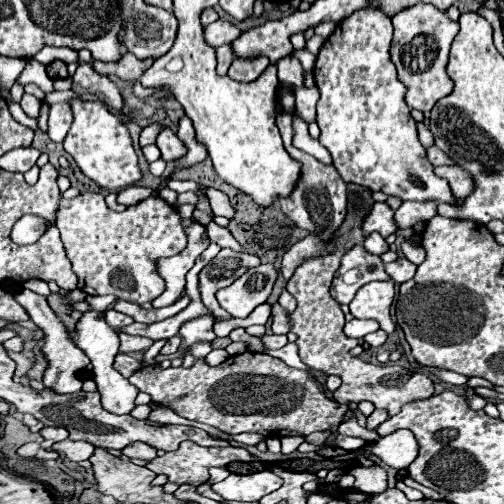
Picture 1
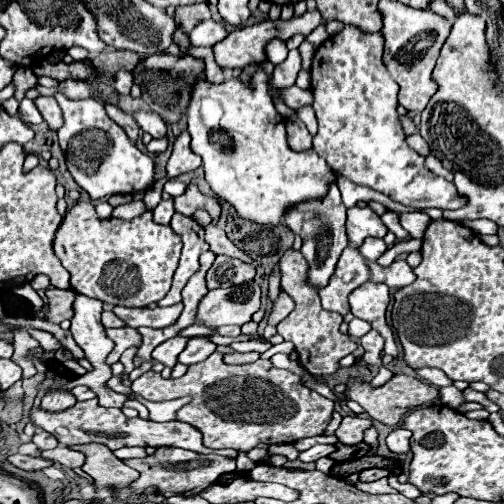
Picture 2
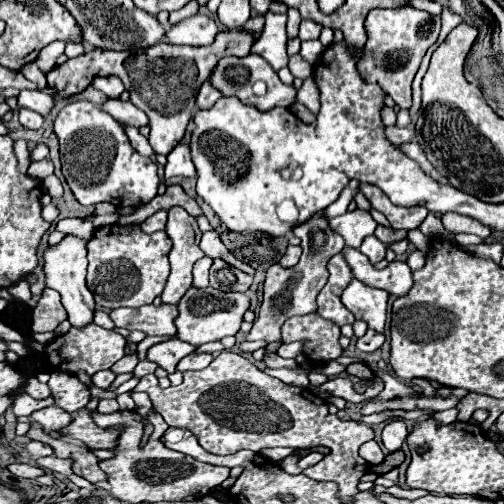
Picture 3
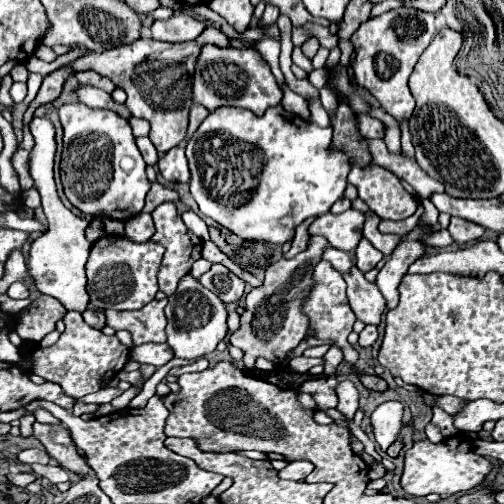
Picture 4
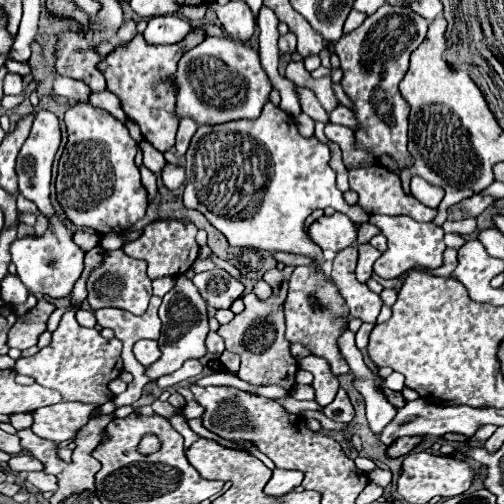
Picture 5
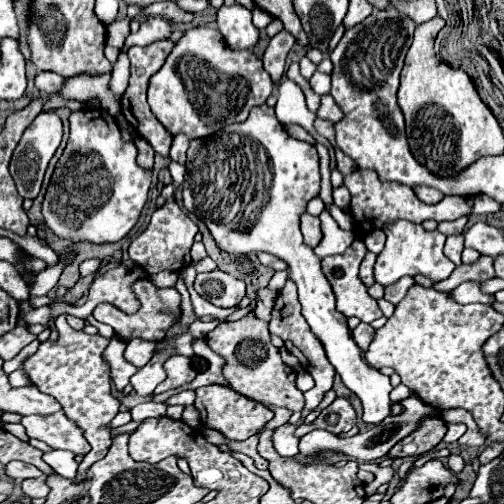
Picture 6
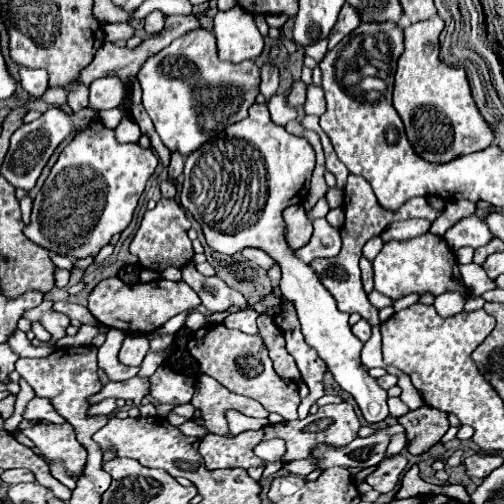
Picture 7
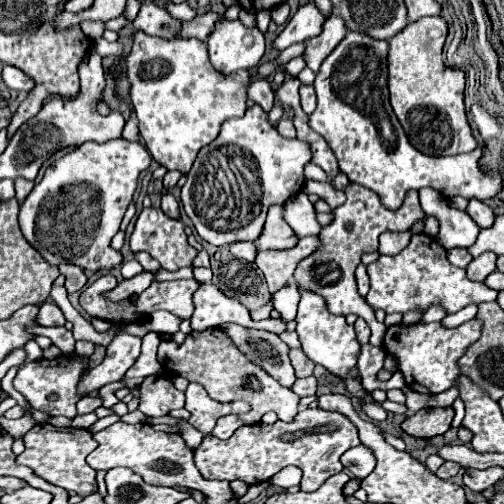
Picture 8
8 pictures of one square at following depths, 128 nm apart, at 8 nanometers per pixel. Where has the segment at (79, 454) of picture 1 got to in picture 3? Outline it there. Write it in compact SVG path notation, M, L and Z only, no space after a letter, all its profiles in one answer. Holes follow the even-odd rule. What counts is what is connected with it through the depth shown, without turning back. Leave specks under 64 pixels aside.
M44 456L44 458L38 458L36 464L44 470L50 470L54 474L64 474L64 476L70 476L72 474L72 460L70 458L58 458L58 456Z

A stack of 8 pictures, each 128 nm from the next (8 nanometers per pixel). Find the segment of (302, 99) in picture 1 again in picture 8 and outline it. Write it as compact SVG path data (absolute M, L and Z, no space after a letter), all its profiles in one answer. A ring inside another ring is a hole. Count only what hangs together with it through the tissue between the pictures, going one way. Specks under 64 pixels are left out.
M136 32L126 66L132 84L132 106L140 120L142 140L152 158L168 170L180 170L186 174L200 148L218 136L222 122L244 116L248 108L250 70L238 70L228 76L214 70L208 58L208 48L202 40L162 40Z

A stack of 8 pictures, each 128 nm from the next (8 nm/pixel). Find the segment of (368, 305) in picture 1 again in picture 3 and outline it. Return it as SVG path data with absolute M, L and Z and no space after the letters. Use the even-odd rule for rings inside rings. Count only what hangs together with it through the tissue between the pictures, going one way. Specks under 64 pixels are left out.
M352 280L350 286L342 294L342 302L348 310L354 312L358 320L364 320L368 328L376 332L384 332L386 320L386 304L388 292L380 288L370 288L360 280Z

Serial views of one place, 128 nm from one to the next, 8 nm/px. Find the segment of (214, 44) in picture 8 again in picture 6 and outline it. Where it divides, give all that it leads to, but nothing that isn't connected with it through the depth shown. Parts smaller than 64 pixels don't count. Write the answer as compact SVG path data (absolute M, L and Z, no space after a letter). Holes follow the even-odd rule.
M240 4L222 6L218 10L218 28L234 50L248 50L258 42L258 28L252 24L252 12Z

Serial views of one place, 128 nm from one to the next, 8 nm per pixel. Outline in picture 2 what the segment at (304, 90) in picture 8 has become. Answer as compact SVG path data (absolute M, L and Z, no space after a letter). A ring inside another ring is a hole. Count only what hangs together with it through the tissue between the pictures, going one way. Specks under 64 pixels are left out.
M414 134L414 136L408 136L408 144L422 156L430 156L430 148L426 144L426 140L422 140L420 134Z

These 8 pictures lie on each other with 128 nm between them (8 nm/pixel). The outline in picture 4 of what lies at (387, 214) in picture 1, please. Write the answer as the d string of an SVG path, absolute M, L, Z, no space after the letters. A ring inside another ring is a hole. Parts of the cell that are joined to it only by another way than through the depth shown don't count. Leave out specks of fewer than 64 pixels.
M354 208L342 212L342 214L322 214L318 216L310 226L308 232L320 234L328 238L328 242L338 248L338 250L356 250L360 238L362 238L362 228L364 228L366 216Z

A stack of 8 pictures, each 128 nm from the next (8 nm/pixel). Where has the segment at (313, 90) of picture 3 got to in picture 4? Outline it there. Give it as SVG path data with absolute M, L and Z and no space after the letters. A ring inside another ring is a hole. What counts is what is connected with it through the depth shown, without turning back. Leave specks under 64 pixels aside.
M314 100L314 102L310 102L310 116L312 116L312 120L318 124L318 126L328 126L330 124L330 116L328 116L328 112L322 108L322 104L320 104L320 100Z

